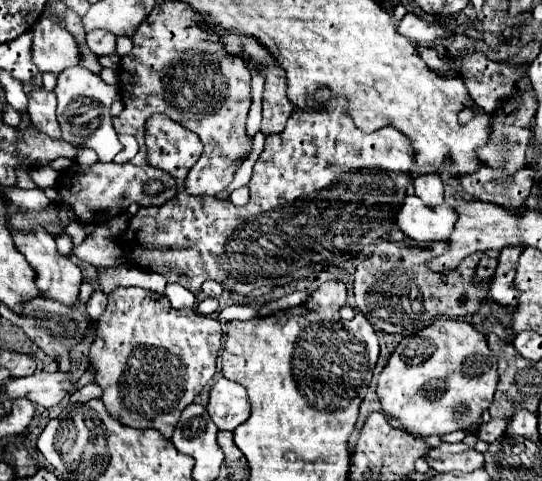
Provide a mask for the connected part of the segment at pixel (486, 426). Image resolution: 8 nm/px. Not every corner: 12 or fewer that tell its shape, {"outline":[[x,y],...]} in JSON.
{"outline":[[490,419],[478,427],[478,437],[492,443],[506,433],[508,419]]}

